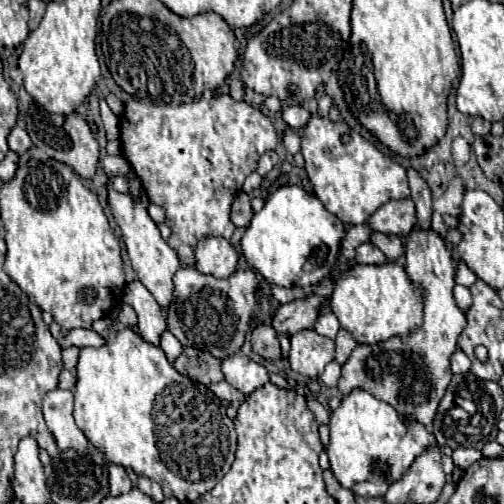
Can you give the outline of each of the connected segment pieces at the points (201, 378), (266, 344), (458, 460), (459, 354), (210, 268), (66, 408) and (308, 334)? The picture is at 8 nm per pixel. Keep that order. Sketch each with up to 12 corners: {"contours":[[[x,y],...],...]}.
{"contours":[[[184,348],[172,366],[204,386],[224,378],[222,362]],[[272,326],[252,332],[252,346],[266,360],[282,358]],[[458,448],[452,454],[456,466],[466,470],[482,458],[475,448]],[[462,350],[450,356],[450,368],[454,374],[466,374],[470,360]],[[222,236],[198,242],[196,270],[216,278],[236,272],[238,252]],[[72,390],[44,398],[44,418],[60,450],[88,454],[76,426]],[[316,330],[292,334],[294,372],[316,380],[336,356],[332,338]]]}

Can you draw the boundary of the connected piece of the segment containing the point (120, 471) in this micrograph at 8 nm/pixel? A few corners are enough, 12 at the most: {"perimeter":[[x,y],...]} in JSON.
{"perimeter":[[110,464],[110,494],[128,494],[130,478],[122,466]]}

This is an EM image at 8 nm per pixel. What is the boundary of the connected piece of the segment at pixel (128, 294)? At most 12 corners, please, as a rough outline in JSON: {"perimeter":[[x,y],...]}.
{"perimeter":[[140,280],[122,300],[136,310],[138,334],[158,346],[166,330],[158,302]]}

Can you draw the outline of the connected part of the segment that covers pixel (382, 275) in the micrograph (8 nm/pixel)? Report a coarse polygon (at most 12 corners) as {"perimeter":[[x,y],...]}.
{"perimeter":[[356,264],[330,306],[358,344],[422,326],[402,266]]}

